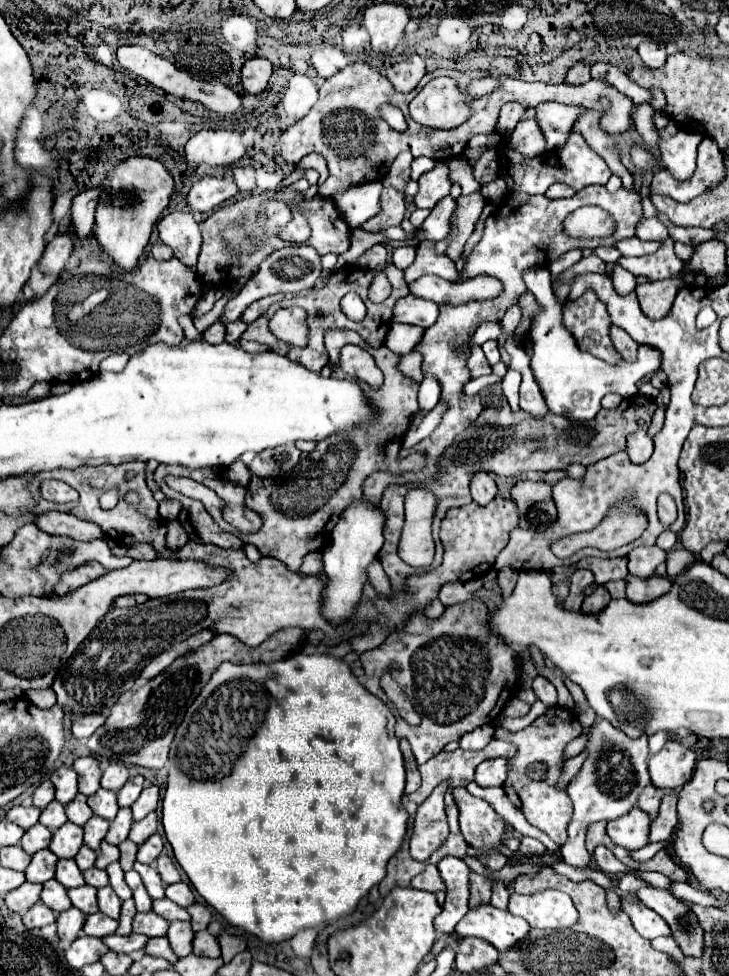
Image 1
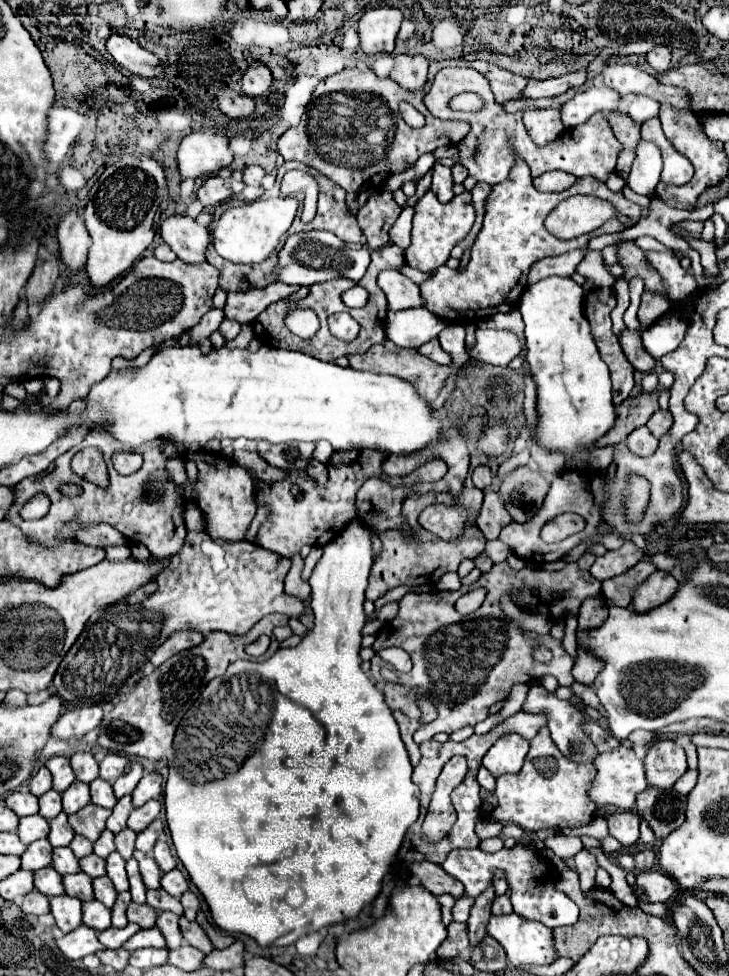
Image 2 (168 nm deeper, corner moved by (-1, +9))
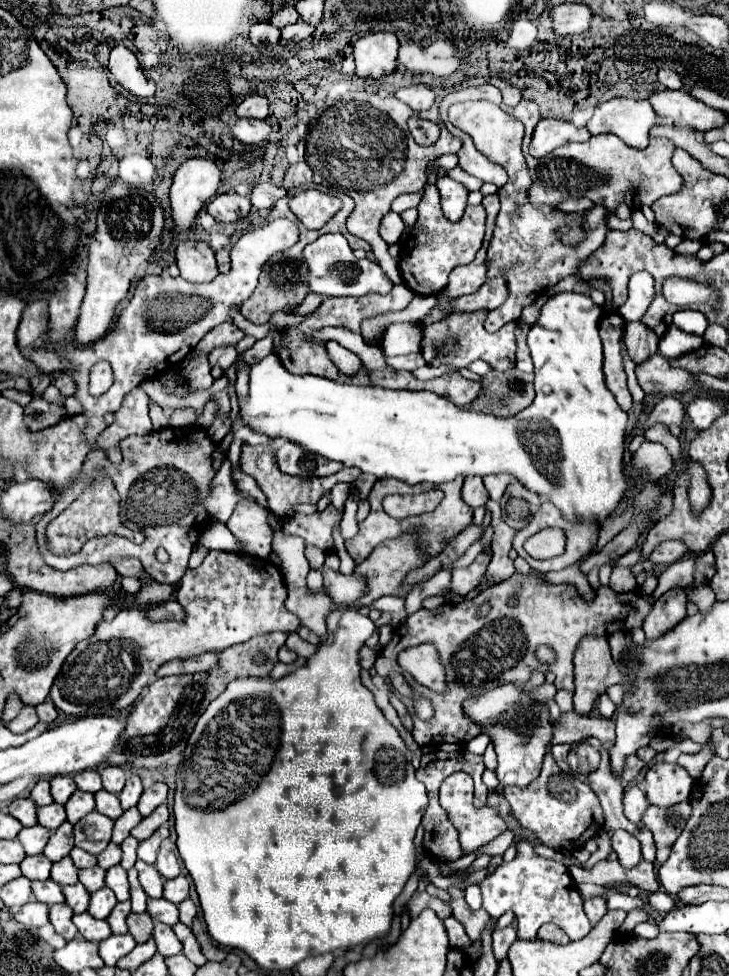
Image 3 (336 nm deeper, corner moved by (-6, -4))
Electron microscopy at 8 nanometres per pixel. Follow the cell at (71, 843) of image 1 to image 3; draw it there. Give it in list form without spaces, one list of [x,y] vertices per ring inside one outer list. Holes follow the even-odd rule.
[[[64,822],[58,830],[52,832],[46,848],[44,848],[44,856],[52,862],[58,862],[60,858],[68,856],[70,850],[74,848],[74,838],[72,838],[72,824]]]

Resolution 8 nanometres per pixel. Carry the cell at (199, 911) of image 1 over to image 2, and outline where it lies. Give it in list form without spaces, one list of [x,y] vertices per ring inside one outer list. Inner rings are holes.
[[[187,891],[187,893],[183,893],[183,897],[181,897],[181,905],[183,905],[183,909],[185,909],[185,913],[183,913],[185,919],[195,921],[195,915],[197,915],[199,905],[201,905],[199,897],[197,897],[193,891]]]

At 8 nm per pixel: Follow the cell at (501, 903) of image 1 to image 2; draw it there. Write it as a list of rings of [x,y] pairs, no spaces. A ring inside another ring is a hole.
[[[497,895],[495,901],[493,901],[493,911],[491,913],[511,913],[511,901],[509,901],[509,895]]]

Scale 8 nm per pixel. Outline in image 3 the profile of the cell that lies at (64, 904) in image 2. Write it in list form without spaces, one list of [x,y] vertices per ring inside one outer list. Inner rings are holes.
[[[54,904],[54,906],[50,906],[50,922],[52,922],[52,926],[56,928],[56,932],[64,940],[72,940],[76,936],[76,932],[78,932],[74,928],[74,924],[72,924],[72,914],[74,912],[66,904]]]

